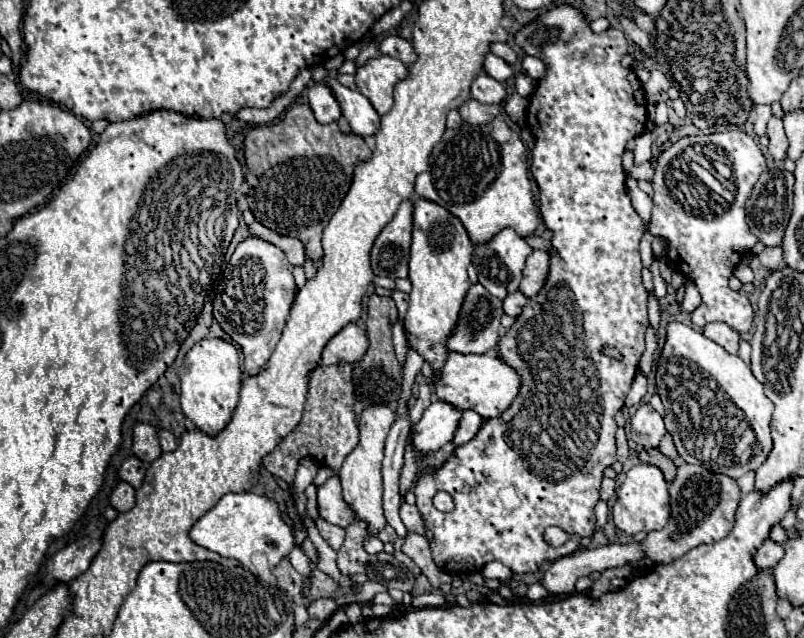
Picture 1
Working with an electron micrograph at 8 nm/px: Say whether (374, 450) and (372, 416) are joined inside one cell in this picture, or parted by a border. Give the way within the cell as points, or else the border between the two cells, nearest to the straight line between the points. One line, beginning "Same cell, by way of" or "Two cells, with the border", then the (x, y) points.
Same cell, by way of (378, 433)

